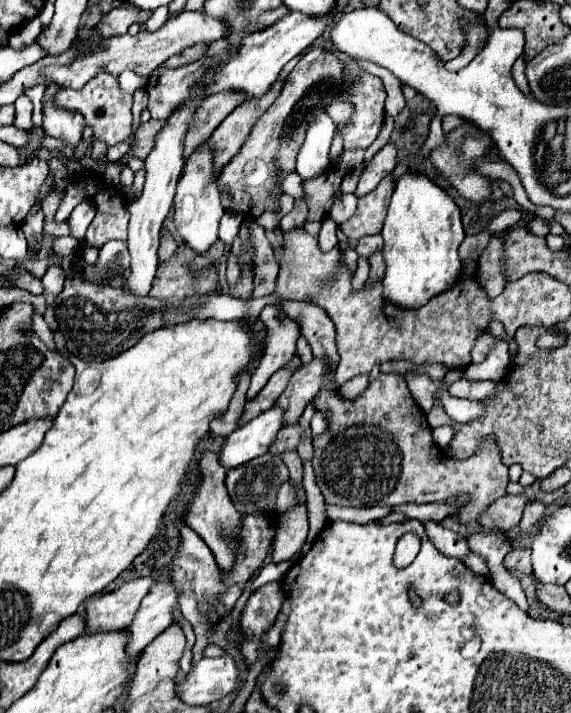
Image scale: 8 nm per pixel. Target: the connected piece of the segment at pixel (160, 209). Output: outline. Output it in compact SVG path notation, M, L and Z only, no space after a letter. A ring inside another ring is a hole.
M190 100L186 108L180 108L174 112L174 116L168 118L166 130L158 134L156 146L146 158L146 184L144 192L138 200L128 204L130 213L130 226L128 226L128 252L130 252L130 274L128 274L128 288L134 296L148 296L156 268L158 268L158 244L160 244L160 226L166 218L166 214L172 208L172 200L176 194L176 184L182 174L184 158L182 158L182 136L186 136L186 124L190 122L190 116L198 108L202 100Z

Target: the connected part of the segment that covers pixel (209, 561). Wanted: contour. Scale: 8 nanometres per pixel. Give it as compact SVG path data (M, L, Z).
M182 526L180 530L180 544L170 560L170 578L176 586L176 592L178 592L178 604L182 608L182 614L184 618L194 626L194 632L196 632L196 644L194 644L194 662L198 662L202 658L202 650L208 646L208 634L214 626L208 626L200 614L198 614L198 608L204 608L206 604L210 604L212 600L220 600L222 604L226 604L228 608L236 604L236 600L240 598L242 590L240 588L226 588L220 580L220 568L214 560L214 554L210 552L210 548L204 544L204 540L194 532L190 530L188 526Z

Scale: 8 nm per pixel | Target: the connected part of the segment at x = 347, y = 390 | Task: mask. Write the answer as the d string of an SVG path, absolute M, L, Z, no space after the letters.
M362 374L362 376L354 376L352 380L346 380L342 386L340 386L340 394L342 398L346 400L352 400L354 396L362 394L368 386L368 374Z

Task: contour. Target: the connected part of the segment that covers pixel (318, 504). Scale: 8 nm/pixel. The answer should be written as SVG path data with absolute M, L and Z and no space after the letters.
M304 462L304 478L302 478L302 488L306 492L306 504L308 504L308 518L310 518L310 532L308 532L308 544L312 544L318 536L318 532L326 524L326 510L324 510L324 498L320 488L314 482L314 468L312 462Z

